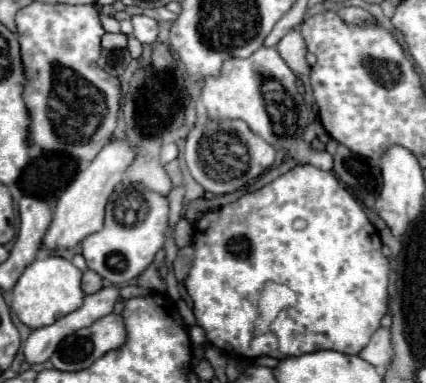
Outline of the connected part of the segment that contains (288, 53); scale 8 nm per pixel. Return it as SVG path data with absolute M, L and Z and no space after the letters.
M291 30L279 44L277 44L277 52L281 54L281 58L287 62L289 68L293 68L293 72L297 76L301 74L309 74L309 64L305 60L307 54L307 46L303 36L297 30Z

